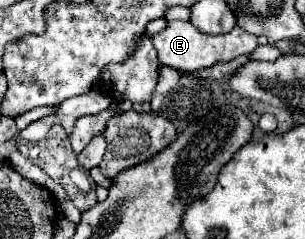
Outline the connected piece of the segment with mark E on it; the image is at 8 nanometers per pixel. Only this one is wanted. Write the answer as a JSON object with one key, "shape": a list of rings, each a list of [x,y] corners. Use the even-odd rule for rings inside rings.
{"shape":[[[179,20],[179,22],[169,22],[169,26],[163,32],[155,34],[153,44],[155,44],[155,50],[159,54],[159,62],[163,66],[171,66],[171,68],[177,68],[181,72],[195,72],[201,68],[209,68],[217,62],[229,62],[241,54],[251,54],[257,46],[257,36],[247,34],[239,26],[235,26],[227,34],[211,36],[211,34],[197,32],[189,22]]]}

